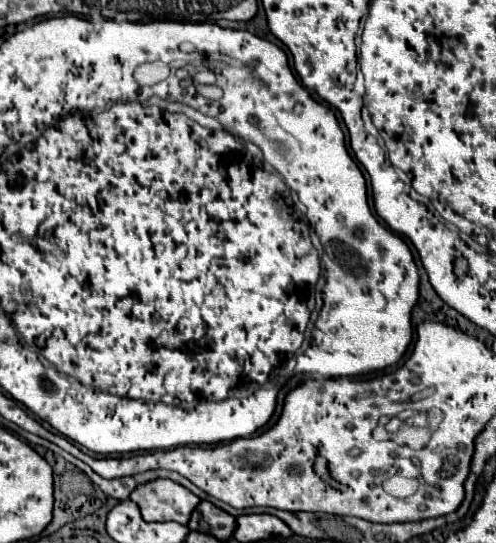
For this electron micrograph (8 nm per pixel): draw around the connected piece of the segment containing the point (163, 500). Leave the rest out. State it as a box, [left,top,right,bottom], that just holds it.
[129,479,201,525]

